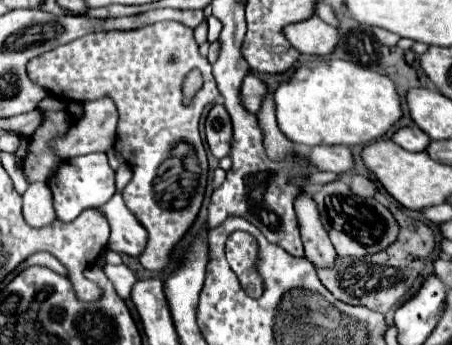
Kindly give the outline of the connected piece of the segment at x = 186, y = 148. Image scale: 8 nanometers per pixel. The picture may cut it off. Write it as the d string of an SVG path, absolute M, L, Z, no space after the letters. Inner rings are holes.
M157 22L137 30L93 32L33 58L27 64L27 74L29 78L33 78L33 82L49 90L49 94L65 100L83 102L109 96L115 102L119 110L117 148L125 154L125 158L131 156L133 170L131 182L123 188L123 200L127 208L135 214L135 218L141 222L141 226L147 230L147 244L138 260L150 271L161 272L166 269L171 263L177 240L189 230L203 202L207 186L207 156L199 136L199 118L205 104L215 102L219 98L219 88L211 74L211 64L207 62L207 58L199 56L193 30L179 22ZM193 68L201 70L203 86L191 98L191 102L185 104L181 96L181 86L185 76Z

